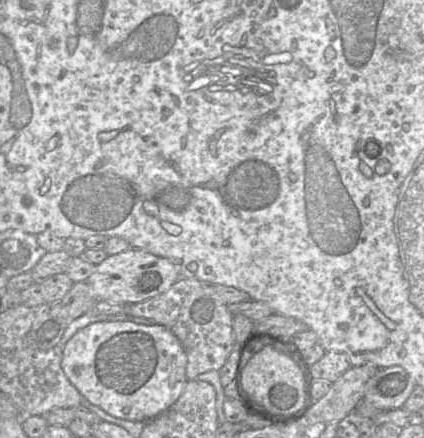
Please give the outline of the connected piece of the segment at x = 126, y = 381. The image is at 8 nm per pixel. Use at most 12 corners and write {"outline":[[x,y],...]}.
{"outline":[[98,321],[61,360],[116,418],[144,422],[187,383],[168,328]]}

